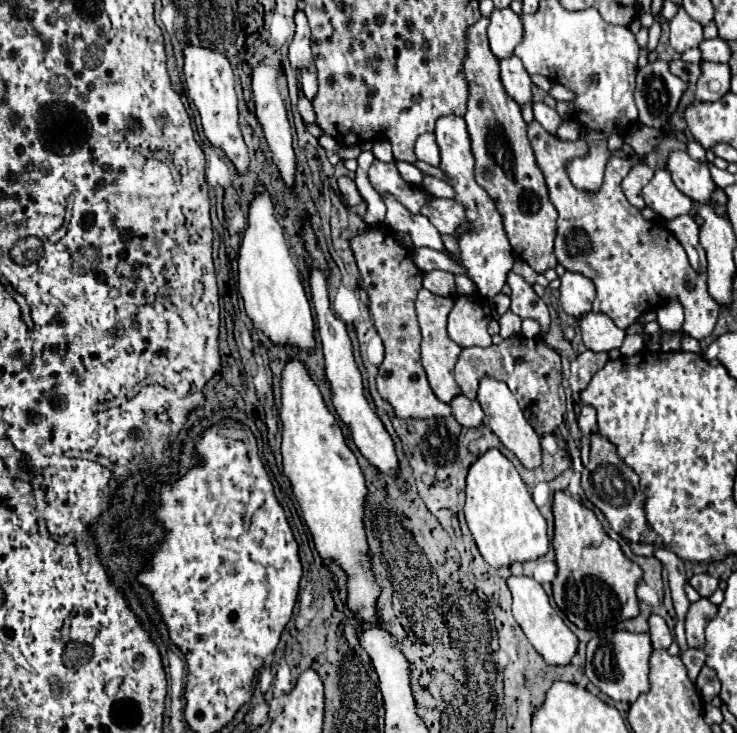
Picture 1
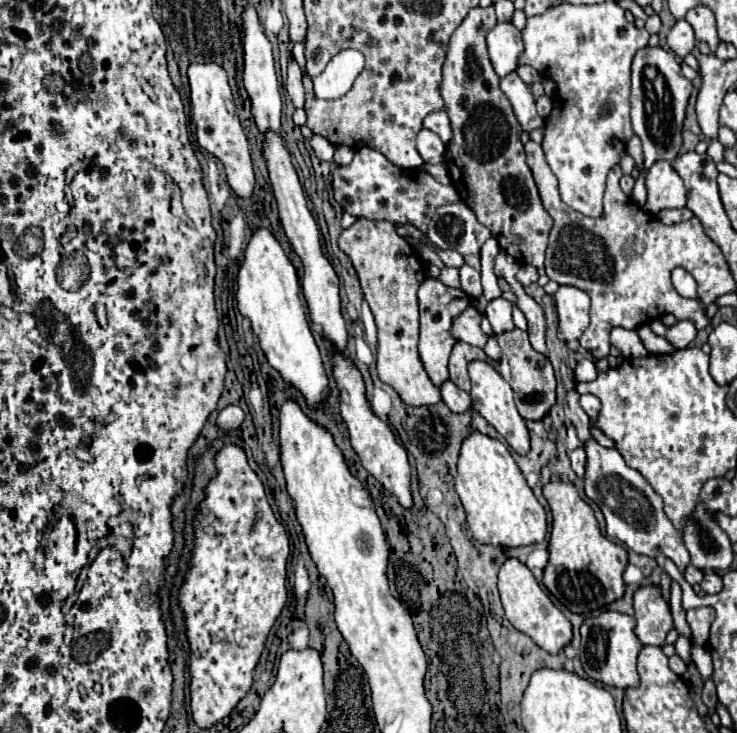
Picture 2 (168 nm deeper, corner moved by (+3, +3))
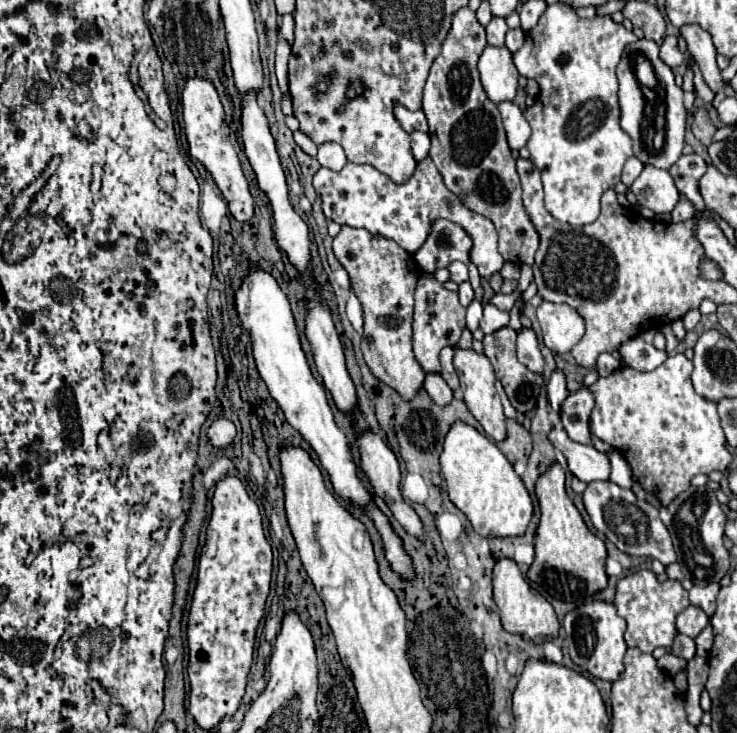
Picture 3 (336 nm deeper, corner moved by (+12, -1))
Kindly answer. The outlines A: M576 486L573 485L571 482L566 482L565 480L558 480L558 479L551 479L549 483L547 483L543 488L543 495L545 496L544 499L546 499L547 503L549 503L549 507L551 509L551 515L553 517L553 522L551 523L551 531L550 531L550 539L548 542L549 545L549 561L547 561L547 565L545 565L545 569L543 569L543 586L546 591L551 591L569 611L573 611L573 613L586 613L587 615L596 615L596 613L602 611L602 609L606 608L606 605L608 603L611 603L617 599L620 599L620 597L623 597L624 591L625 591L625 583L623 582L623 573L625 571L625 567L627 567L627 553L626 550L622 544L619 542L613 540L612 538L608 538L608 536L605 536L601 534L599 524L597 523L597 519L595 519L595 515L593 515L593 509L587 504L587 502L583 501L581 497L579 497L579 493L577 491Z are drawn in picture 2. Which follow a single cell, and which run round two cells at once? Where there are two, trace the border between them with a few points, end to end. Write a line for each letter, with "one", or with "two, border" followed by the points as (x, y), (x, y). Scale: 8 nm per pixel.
A: one

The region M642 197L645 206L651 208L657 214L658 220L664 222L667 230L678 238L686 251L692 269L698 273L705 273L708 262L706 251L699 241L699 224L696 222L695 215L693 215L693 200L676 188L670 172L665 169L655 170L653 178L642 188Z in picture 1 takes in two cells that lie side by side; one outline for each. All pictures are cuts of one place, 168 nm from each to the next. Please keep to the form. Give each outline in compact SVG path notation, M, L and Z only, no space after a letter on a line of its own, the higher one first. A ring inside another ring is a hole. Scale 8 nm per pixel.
M655 170L653 178L642 188L645 206L651 208L660 222L667 222L693 213L693 200L680 192L672 181L670 172Z
M693 213L678 216L665 222L667 230L672 232L684 247L692 269L698 273L707 271L706 251L699 241L699 224Z

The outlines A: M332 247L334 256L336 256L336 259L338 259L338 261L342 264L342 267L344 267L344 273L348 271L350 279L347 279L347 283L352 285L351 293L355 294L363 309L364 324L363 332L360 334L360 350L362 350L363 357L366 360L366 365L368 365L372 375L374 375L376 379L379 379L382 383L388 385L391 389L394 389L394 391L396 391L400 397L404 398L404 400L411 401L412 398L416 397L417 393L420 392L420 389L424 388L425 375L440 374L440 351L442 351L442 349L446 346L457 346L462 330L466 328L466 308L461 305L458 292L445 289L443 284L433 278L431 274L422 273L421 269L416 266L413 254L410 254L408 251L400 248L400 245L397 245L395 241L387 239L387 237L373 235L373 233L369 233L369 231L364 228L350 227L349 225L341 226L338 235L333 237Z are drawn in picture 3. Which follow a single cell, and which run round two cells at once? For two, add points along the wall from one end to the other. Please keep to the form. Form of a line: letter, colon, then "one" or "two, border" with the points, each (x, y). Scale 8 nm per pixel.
A: two, border (422, 273), (417, 279), (413, 295), (412, 351), (419, 366), (427, 373)

